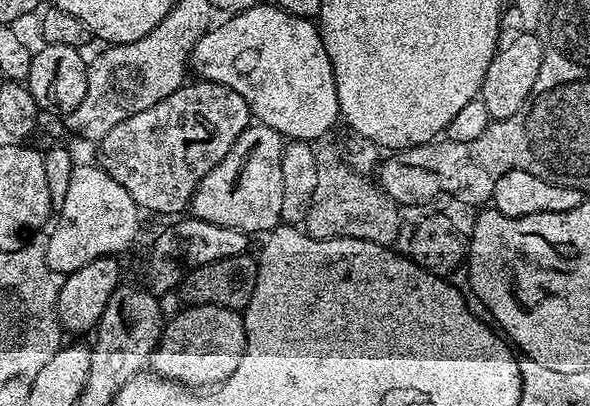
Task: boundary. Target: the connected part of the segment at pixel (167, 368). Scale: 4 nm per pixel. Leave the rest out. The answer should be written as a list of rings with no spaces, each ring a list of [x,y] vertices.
[[[196,304],[183,307],[182,313],[172,318],[162,329],[154,352],[150,356],[149,367],[165,380],[172,380],[191,390],[206,390],[226,381],[240,366],[240,358],[246,349],[246,322],[241,311],[216,306],[215,304]]]

